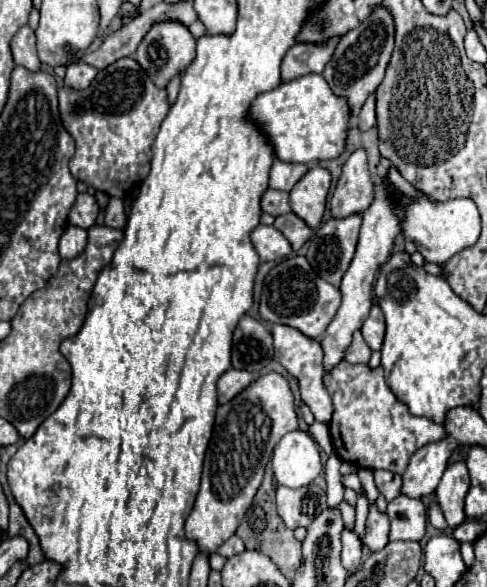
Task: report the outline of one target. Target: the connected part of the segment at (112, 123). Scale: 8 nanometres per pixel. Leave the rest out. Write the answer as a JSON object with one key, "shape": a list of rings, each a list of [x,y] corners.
{"shape":[[[128,56],[100,70],[86,90],[62,86],[58,100],[64,128],[76,140],[76,154],[70,160],[72,176],[108,196],[124,198],[124,194],[150,172],[150,146],[160,122],[170,110],[166,88],[158,88],[142,66]]]}

